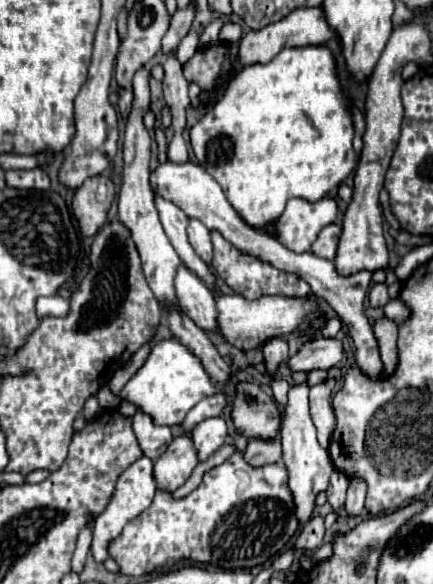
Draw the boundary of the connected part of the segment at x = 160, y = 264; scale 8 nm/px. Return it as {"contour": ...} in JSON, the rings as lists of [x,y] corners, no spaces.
{"contour":[[[142,66],[136,70],[134,74],[134,102],[132,102],[132,112],[128,116],[128,124],[126,124],[126,134],[124,134],[124,182],[122,182],[122,190],[118,196],[118,220],[130,230],[132,240],[136,244],[136,250],[140,254],[142,260],[142,270],[144,276],[148,280],[148,286],[152,288],[154,296],[158,298],[158,302],[162,306],[168,304],[176,304],[174,298],[174,270],[182,264],[176,250],[170,246],[170,240],[166,238],[158,212],[156,212],[156,204],[154,204],[154,194],[150,190],[150,134],[142,122],[144,114],[150,108],[150,86],[148,86],[150,74],[148,70]]]}

